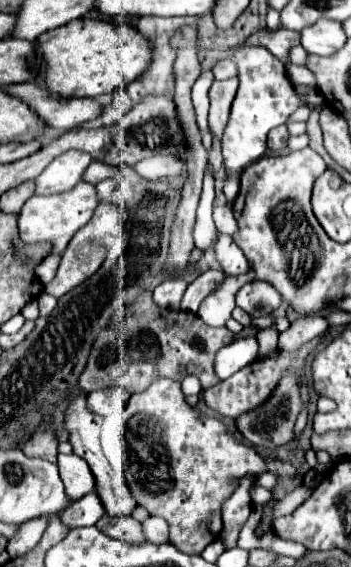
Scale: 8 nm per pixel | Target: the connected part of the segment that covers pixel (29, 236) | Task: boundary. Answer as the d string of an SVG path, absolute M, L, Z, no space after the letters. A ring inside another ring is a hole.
M78 183L70 191L56 193L56 195L32 195L20 215L18 215L18 227L20 227L20 237L24 243L38 243L38 241L48 241L52 243L52 253L62 253L74 233L84 227L90 217L94 215L94 209L98 205L96 197L96 187L92 183Z

